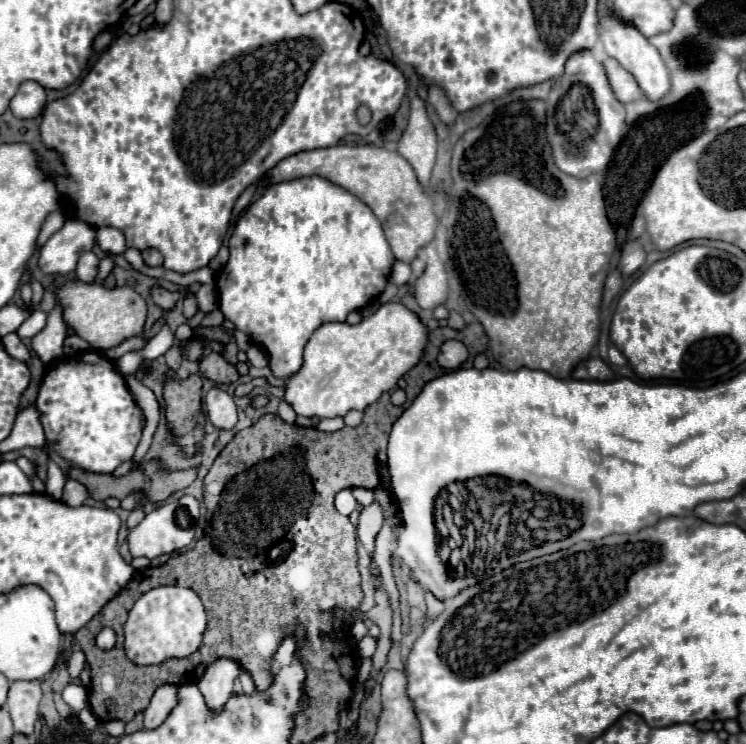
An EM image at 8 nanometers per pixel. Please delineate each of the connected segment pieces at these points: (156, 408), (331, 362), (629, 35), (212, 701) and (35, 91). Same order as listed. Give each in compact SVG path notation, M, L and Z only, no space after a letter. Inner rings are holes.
M125 376L125 380L132 396L134 396L134 400L136 400L136 404L138 404L138 406L144 410L144 414L146 414L146 428L144 428L144 432L142 432L142 440L140 440L138 450L136 450L136 454L134 454L134 462L140 464L140 460L144 458L144 454L146 454L148 448L150 448L152 436L154 436L156 426L158 426L158 422L160 422L160 404L158 404L158 400L156 400L156 396L154 396L154 392L152 392L150 388L133 379L131 376Z
M398 302L382 304L372 316L364 318L358 324L346 322L328 322L322 324L304 348L302 368L284 380L284 402L294 408L298 416L306 418L336 418L346 416L350 410L364 410L374 404L382 392L388 392L396 386L398 378L404 376L422 356L426 344L426 328L406 306Z
M602 8L600 12L602 22L600 22L600 42L604 46L604 52L612 58L616 58L628 72L632 72L632 76L636 78L640 90L644 92L644 98L650 102L658 102L662 100L668 92L670 92L670 76L668 76L668 68L664 64L664 60L660 58L658 50L630 24L624 24L620 20L616 20L608 8Z
M216 658L204 672L204 676L198 682L200 692L206 698L208 708L220 710L224 702L232 696L232 684L238 676L240 666L232 658Z
M24 82L10 100L10 110L16 118L34 118L46 104L46 92L36 82Z

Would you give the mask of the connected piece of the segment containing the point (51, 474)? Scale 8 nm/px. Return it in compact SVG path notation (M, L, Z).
M48 458L48 478L46 478L46 494L52 496L54 500L60 500L62 498L62 490L64 490L64 484L66 484L66 476L64 472L60 470L60 466Z

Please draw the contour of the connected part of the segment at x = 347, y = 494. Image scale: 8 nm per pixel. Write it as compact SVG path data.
M342 490L342 492L336 494L336 510L338 510L340 514L350 516L356 508L358 508L358 502L356 502L356 498L352 496L350 490Z

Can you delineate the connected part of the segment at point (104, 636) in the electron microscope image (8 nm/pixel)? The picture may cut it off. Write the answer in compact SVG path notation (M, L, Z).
M104 628L98 636L96 636L96 646L102 650L112 650L116 644L116 634L112 628Z

